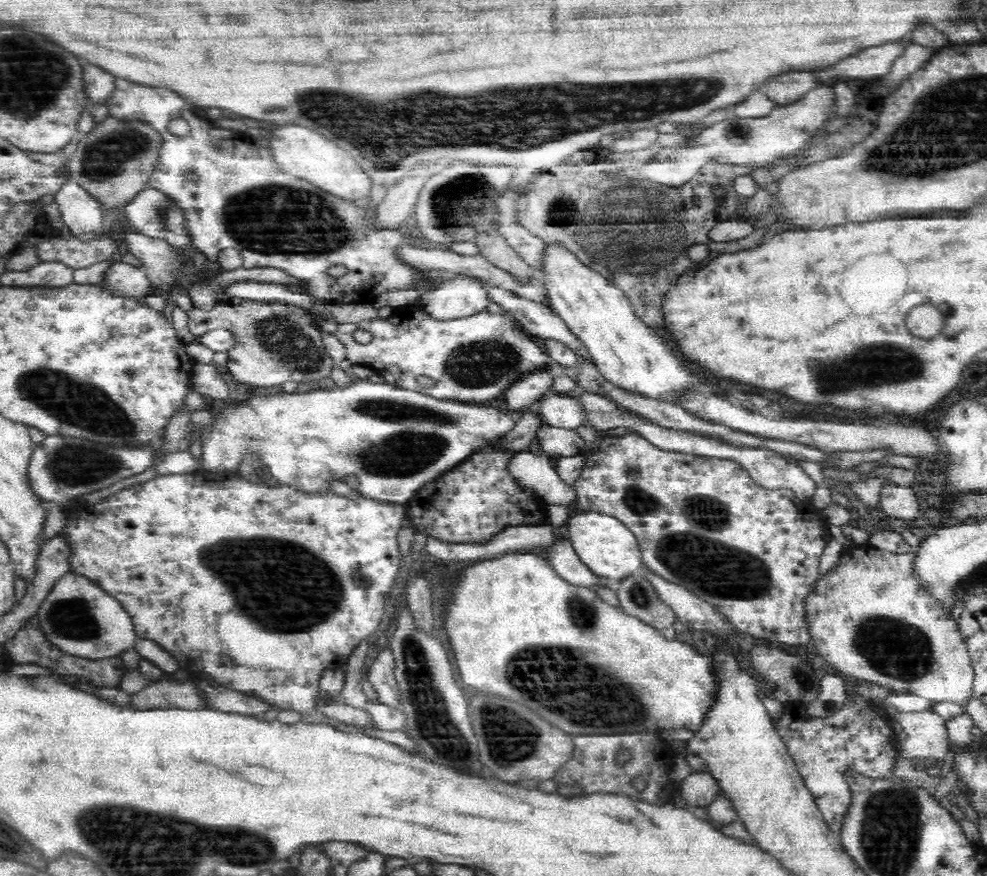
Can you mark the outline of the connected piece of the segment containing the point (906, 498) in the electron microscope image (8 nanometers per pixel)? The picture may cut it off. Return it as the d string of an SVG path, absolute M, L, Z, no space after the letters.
M892 481L882 482L878 506L888 517L904 521L912 521L919 516L919 504L911 488Z

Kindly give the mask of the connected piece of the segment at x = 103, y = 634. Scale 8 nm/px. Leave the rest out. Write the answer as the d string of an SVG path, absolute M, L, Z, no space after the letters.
M66 573L53 586L35 617L37 622L34 626L54 649L63 655L88 661L119 657L123 652L133 649L138 639L130 617L118 601L90 581L70 573Z

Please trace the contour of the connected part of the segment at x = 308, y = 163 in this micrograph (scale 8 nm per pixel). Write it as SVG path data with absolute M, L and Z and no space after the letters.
M294 124L274 130L272 136L267 135L270 141L269 149L274 154L274 159L278 161L278 165L282 167L282 171L307 180L336 196L361 202L369 201L370 188L372 188L370 175L360 168L358 161L347 150L340 148L335 142L318 132Z

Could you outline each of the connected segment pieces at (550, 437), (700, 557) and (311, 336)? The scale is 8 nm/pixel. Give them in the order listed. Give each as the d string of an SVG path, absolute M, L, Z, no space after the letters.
M546 426L539 430L539 445L547 456L557 453L562 457L572 457L586 448L586 442L574 430Z
M633 433L618 437L608 447L597 453L592 453L583 466L580 476L574 480L572 488L578 506L582 511L602 512L614 516L620 520L637 538L641 548L644 571L648 571L660 578L692 591L692 594L715 606L727 619L742 633L742 636L750 635L770 642L782 642L782 644L810 643L809 631L805 620L802 619L802 600L806 592L810 592L814 580L818 578L819 561L823 554L829 535L827 520L824 512L817 509L811 500L802 501L796 497L792 490L778 488L769 490L756 484L748 476L748 472L740 465L728 461L707 456L698 456L692 453L674 452L654 446L648 440Z
M228 301L218 302L211 310L198 310L191 307L184 311L188 315L191 331L195 334L204 334L209 330L228 330L232 335L232 346L226 350L228 361L226 370L232 374L238 382L250 384L250 386L281 386L284 382L312 382L326 378L331 373L332 359L328 356L322 344L321 329L309 312L298 306L280 303L279 301Z

